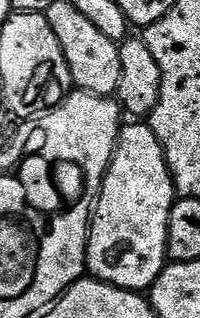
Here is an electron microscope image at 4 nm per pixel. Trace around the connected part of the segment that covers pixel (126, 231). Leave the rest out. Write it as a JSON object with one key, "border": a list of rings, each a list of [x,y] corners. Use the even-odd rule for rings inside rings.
{"border":[[[123,123],[118,129],[114,158],[108,166],[106,177],[102,179],[102,190],[95,203],[90,234],[86,238],[86,267],[89,275],[132,292],[145,293],[149,290],[168,263],[168,218],[175,199],[174,176],[170,173],[166,155],[160,146],[160,138],[152,134],[149,123]]]}

